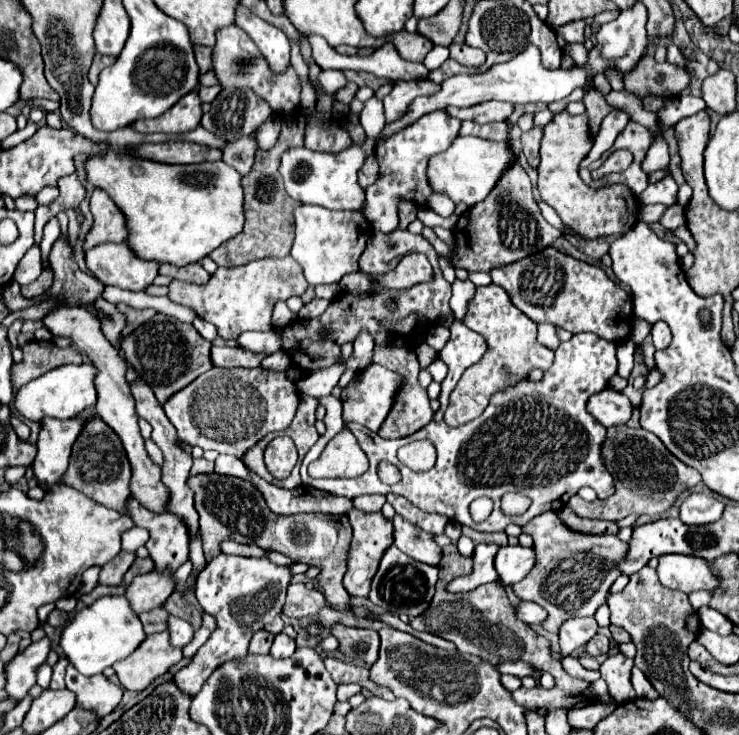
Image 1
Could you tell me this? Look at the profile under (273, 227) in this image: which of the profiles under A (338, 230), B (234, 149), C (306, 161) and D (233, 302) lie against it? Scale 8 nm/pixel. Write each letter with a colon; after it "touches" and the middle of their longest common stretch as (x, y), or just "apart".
A: touches (295, 228)
B: touches (253, 162)
C: touches (281, 175)
D: touches (254, 260)

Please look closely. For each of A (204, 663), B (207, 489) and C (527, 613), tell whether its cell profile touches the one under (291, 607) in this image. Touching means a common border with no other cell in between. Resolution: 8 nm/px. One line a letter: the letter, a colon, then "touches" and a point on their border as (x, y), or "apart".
A: touches (285, 598)
B: touches (325, 599)
C: apart

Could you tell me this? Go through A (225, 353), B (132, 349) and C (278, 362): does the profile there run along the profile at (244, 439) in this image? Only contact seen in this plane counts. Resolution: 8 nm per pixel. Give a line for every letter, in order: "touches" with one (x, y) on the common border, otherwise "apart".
A: touches (235, 367)
B: touches (187, 385)
C: touches (270, 370)

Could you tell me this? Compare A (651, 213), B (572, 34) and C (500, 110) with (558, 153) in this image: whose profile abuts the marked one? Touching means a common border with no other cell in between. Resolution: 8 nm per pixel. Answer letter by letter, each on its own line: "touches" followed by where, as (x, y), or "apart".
A: touches (637, 212)
B: apart
C: apart

